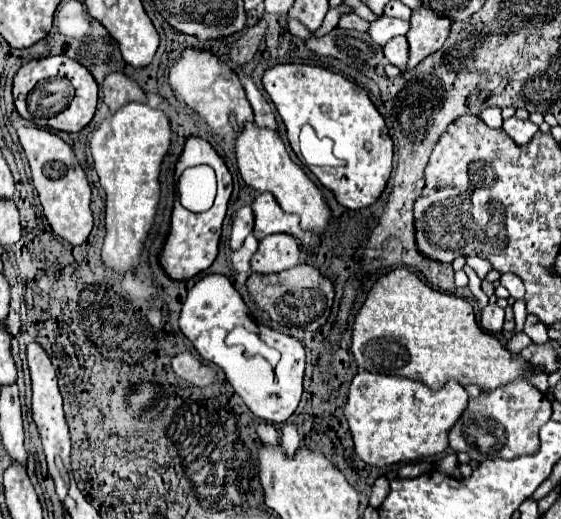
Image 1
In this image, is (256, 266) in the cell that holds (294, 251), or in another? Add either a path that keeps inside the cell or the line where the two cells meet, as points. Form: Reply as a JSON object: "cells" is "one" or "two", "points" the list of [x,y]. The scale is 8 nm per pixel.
{"cells":"one","points":[[288,261]]}

